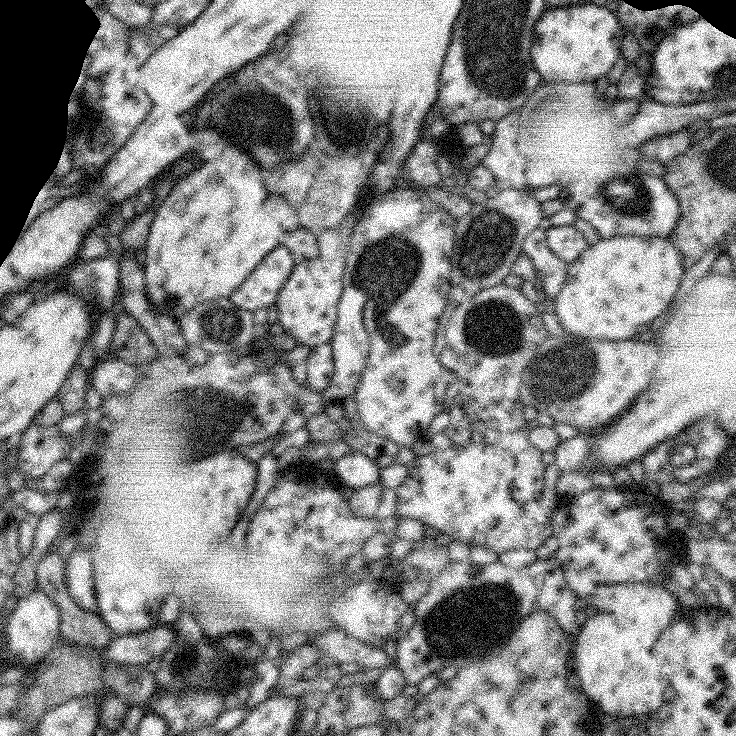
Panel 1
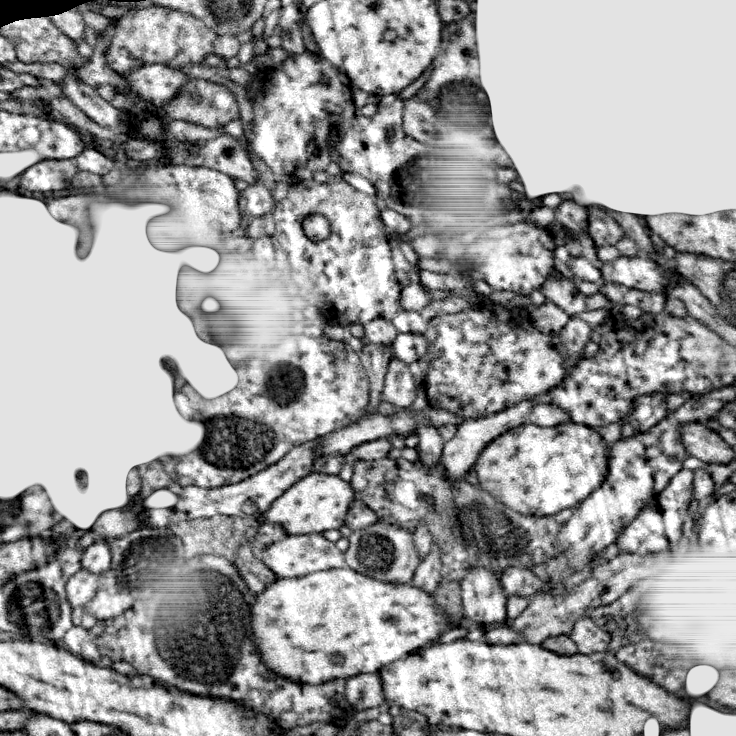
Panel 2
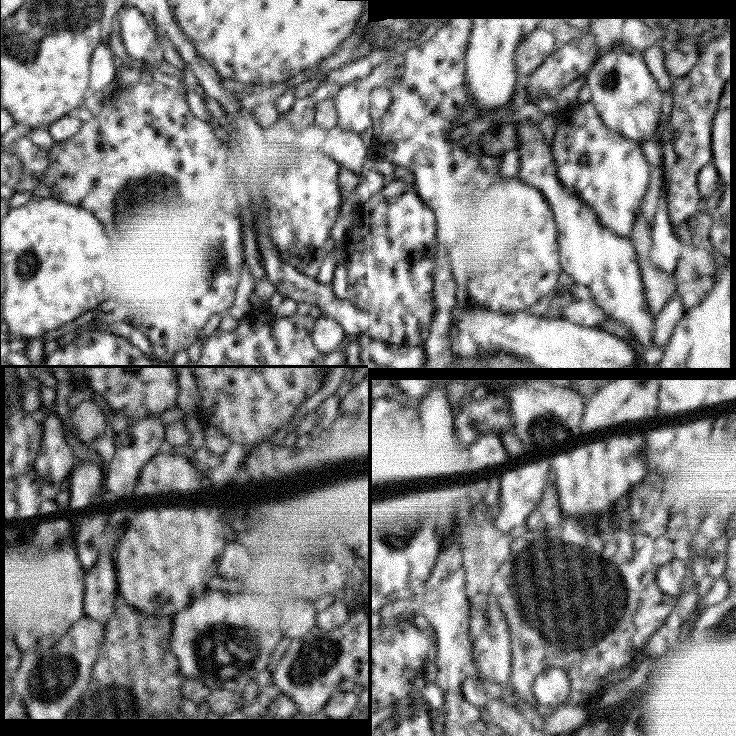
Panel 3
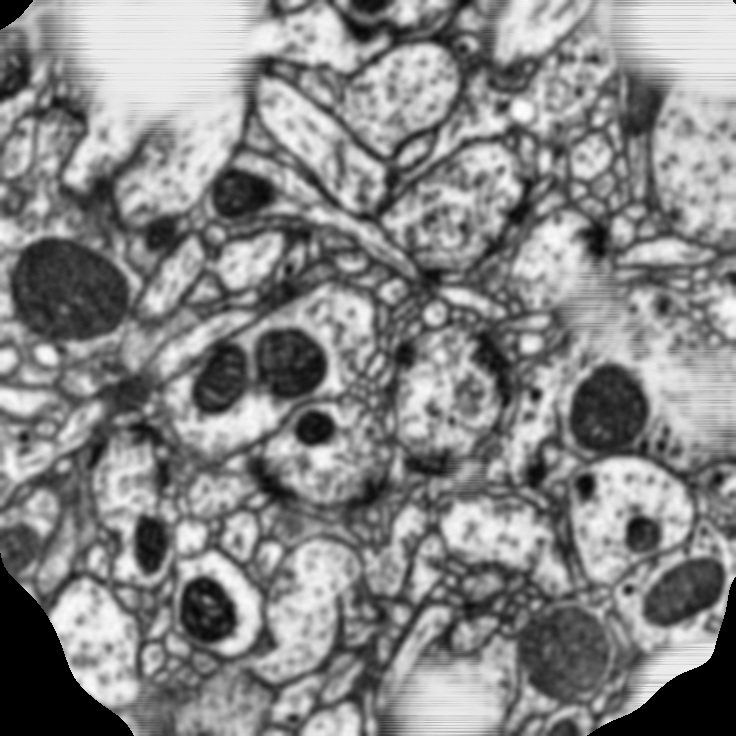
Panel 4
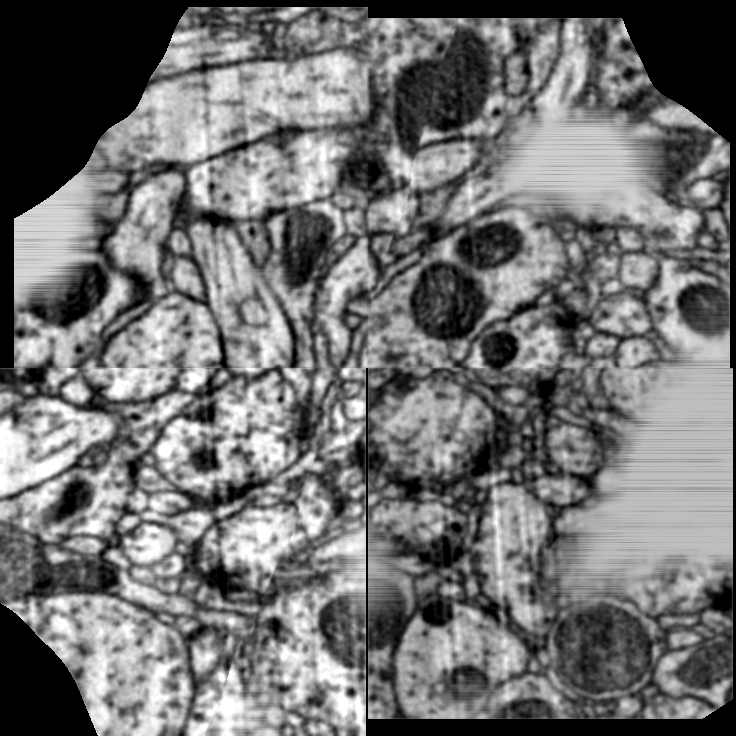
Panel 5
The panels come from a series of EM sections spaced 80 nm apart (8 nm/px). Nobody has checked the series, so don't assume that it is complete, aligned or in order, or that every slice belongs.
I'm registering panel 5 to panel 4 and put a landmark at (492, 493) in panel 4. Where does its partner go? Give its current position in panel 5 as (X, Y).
(476, 527)

